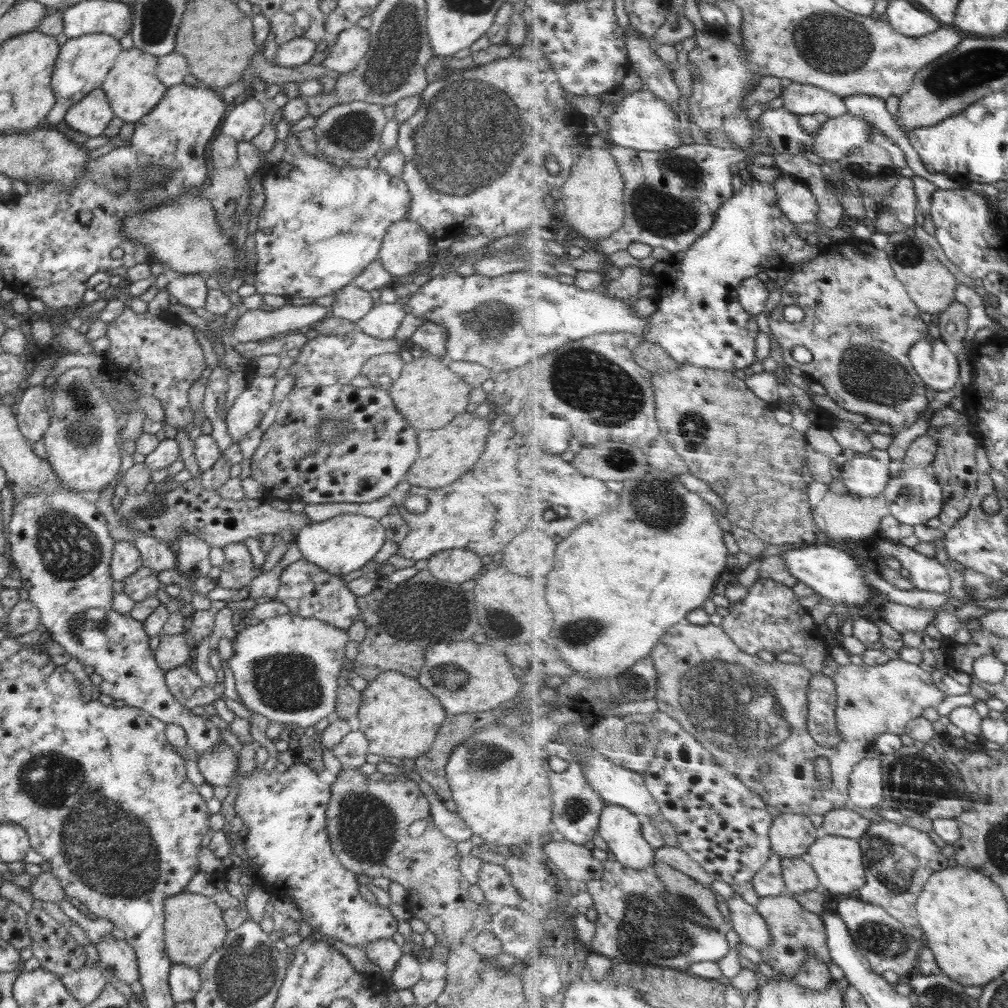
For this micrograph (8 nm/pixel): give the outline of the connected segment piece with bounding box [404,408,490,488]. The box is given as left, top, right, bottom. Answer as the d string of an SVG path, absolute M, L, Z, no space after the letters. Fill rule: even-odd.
M470 408L456 415L444 428L417 431L417 457L405 474L404 480L424 488L440 488L458 480L484 452L490 422Z

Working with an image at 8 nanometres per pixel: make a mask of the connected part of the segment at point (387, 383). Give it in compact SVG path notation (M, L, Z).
M398 353L379 354L365 360L361 374L370 381L370 385L389 392L403 366L404 361Z

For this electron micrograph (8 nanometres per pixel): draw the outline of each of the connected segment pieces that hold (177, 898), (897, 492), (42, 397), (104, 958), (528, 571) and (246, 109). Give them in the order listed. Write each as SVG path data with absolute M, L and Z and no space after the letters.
M183 890L174 896L169 896L164 901L165 921L163 924L166 954L175 964L185 964L190 968L200 967L212 956L213 952L219 950L226 940L229 928L225 925L223 911L207 896L194 894Z
M892 460L891 473L893 477L885 492L891 514L900 522L916 526L926 524L928 520L940 516L944 510L944 489L940 484L935 470L935 465L922 468L902 468L902 461Z
M43 385L26 387L13 406L20 433L31 443L42 439L50 425L46 396Z
M105 934L96 944L99 960L110 968L118 982L132 984L139 980L139 970L135 950L125 941L111 934Z
M524 530L508 548L504 548L502 564L518 576L548 576L556 568L558 542L544 530Z
M260 96L232 105L222 121L222 134L232 136L237 143L252 141L266 124Z

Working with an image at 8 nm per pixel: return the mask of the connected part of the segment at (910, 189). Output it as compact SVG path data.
M902 178L902 181L896 188L890 192L890 196L884 199L879 206L886 205L892 213L898 216L900 222L908 227L914 228L918 225L918 192L916 192L916 184L912 178Z

